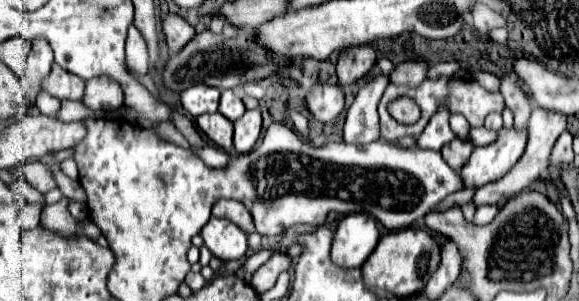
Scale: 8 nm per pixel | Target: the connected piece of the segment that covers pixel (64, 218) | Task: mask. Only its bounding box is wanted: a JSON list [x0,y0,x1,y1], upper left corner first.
[41,198,79,236]

